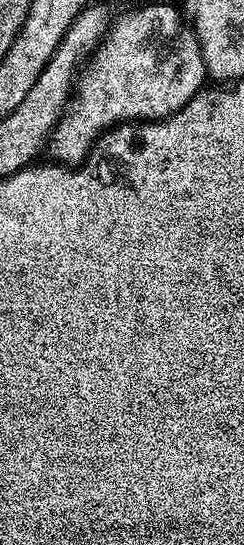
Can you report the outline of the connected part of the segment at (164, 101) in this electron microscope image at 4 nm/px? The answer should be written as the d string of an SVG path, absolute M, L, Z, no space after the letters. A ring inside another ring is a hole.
M194 32L183 37L181 43L181 55L183 55L183 75L177 73L177 85L179 93L81 93L80 85L76 84L73 96L69 104L64 108L59 122L51 130L49 146L56 162L67 167L75 167L86 161L91 148L96 141L107 132L108 129L116 128L124 123L139 123L149 121L161 121L178 114L182 106L191 100L204 88L209 74L203 56L199 50L199 39ZM143 117L143 118L142 118Z

